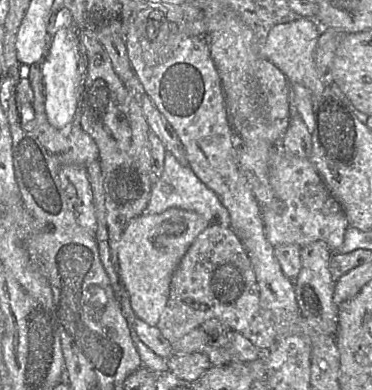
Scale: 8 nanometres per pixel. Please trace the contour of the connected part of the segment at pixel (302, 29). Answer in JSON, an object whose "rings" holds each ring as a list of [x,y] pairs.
{"rings":[[[307,18],[274,25],[268,33],[265,44],[259,50],[259,57],[273,63],[291,83],[302,84],[312,93],[322,93],[329,86],[317,73],[314,61],[320,28],[322,27]]]}

